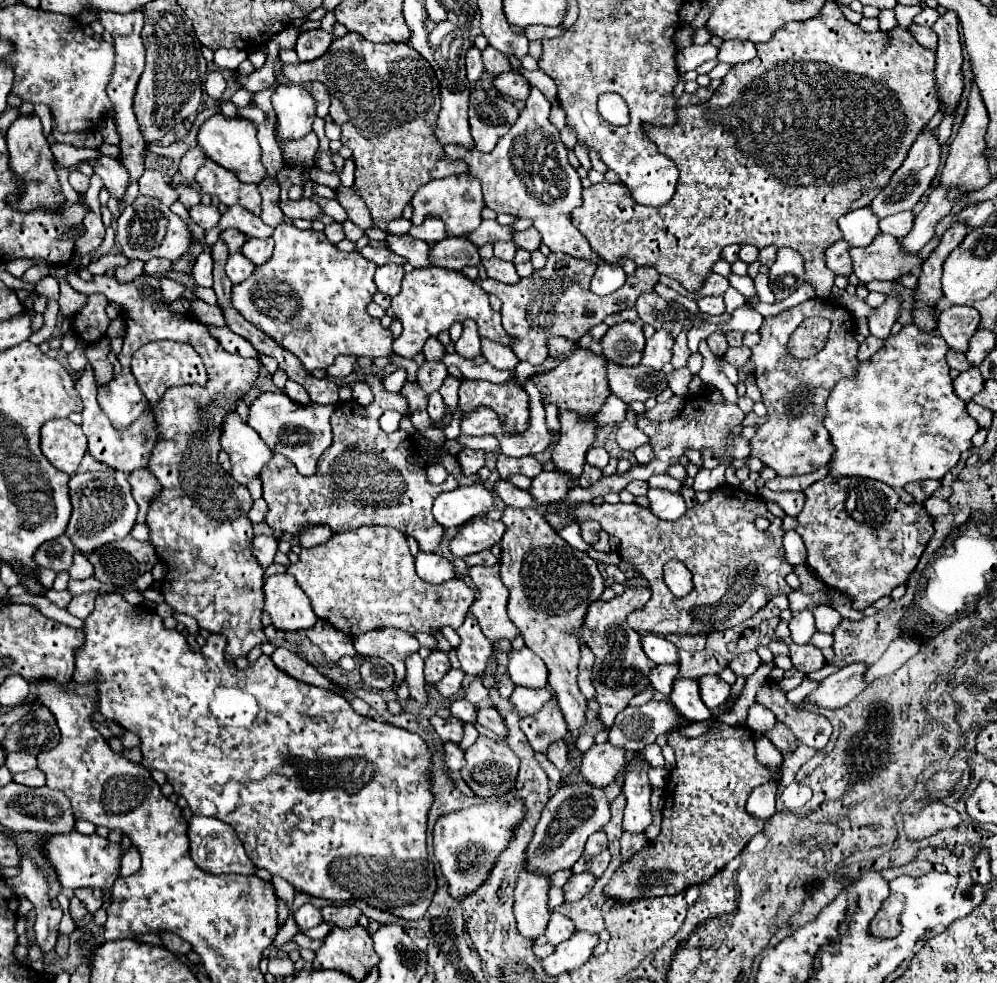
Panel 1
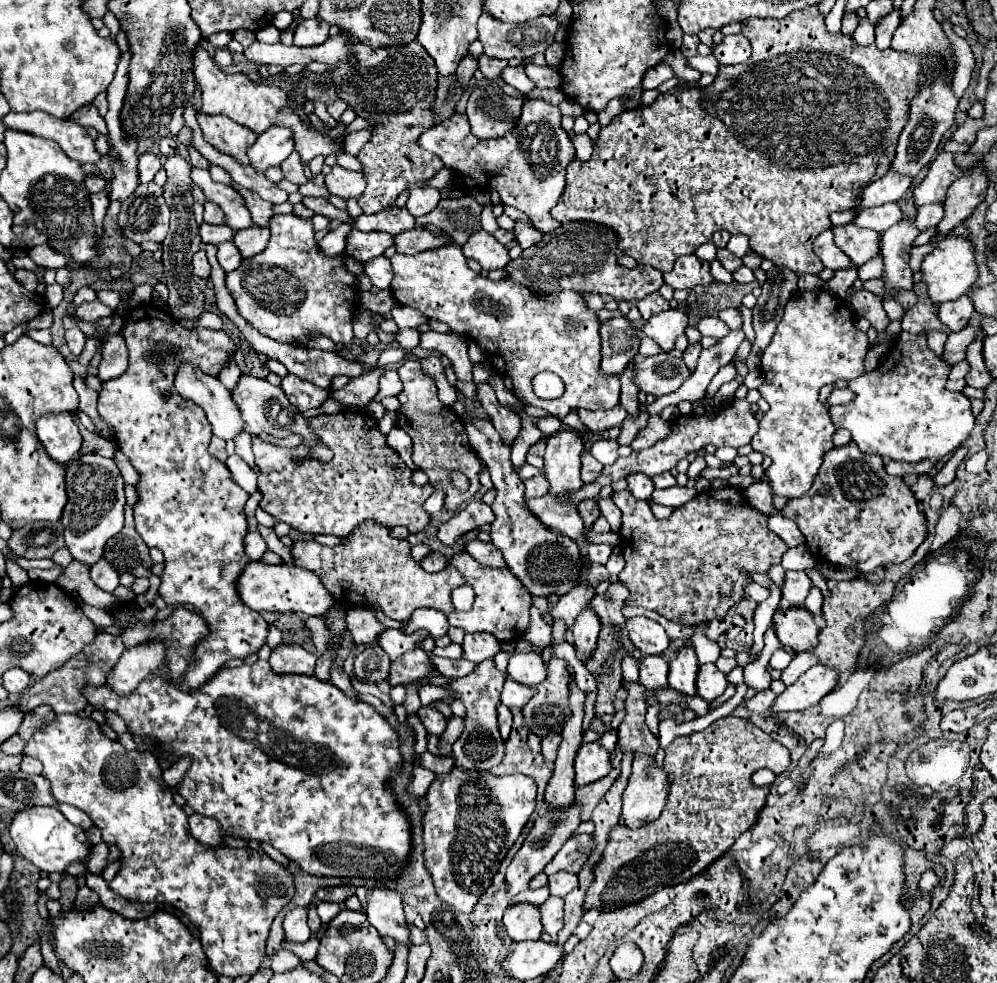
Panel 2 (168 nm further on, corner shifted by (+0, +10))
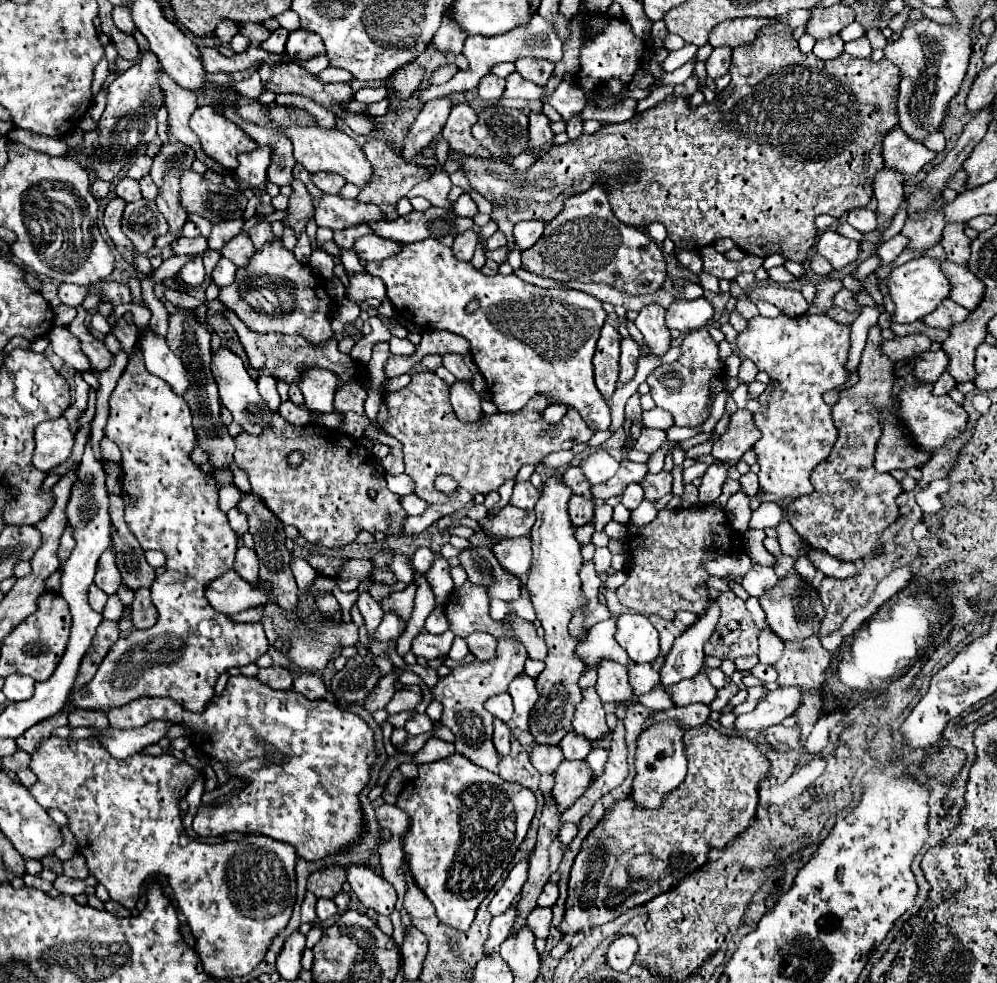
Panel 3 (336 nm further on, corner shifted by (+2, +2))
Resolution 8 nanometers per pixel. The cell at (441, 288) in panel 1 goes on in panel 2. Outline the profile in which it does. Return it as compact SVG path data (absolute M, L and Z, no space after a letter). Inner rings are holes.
M456 244L426 250L416 256L396 254L392 268L394 298L428 318L446 322L450 330L478 342L486 350L488 360L494 360L492 366L502 376L512 376L514 392L520 400L558 418L566 418L572 408L608 410L618 404L618 376L604 376L604 372L600 372L600 322L580 294L576 296L576 292L568 290L556 296L536 298L528 288L510 280L490 282L468 268ZM544 370L558 374L564 382L566 390L556 400L542 400L532 390L532 378Z

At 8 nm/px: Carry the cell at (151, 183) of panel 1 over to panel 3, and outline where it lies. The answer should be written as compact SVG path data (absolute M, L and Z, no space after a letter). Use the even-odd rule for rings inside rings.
M142 154L134 160L134 164L130 166L128 170L128 176L134 178L134 180L140 180L142 176L146 176L150 172L150 166L152 166L152 158L148 154Z

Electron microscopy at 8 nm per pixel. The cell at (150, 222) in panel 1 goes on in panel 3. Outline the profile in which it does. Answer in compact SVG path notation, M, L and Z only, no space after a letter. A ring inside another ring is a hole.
M136 200L126 204L122 216L122 232L134 244L136 252L146 254L158 236L168 232L166 218L152 200Z

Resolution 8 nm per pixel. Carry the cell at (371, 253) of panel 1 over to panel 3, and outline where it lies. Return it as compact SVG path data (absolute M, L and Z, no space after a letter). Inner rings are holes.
M358 224L356 228L344 228L344 230L338 230L338 232L334 232L334 242L338 244L338 246L342 246L342 248L352 248L352 244L358 240L358 238L362 238L364 234L370 234L372 230L368 228L368 224Z

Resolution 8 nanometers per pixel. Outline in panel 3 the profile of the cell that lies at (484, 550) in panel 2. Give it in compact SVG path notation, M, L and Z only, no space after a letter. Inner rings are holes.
M530 536L500 540L492 550L494 556L500 560L500 564L504 566L504 570L512 572L514 576L518 574L520 580L526 580L526 574L530 572L530 560L532 560Z

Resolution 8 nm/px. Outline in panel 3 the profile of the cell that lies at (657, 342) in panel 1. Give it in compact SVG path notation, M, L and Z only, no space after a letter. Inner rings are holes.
M704 298L696 300L676 300L666 310L666 326L670 330L690 332L696 326L706 326L714 314L714 306Z

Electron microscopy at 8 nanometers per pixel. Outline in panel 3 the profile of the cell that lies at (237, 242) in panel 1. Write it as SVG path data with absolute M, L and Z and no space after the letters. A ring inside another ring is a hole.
M180 236L172 244L172 254L176 254L176 256L180 256L180 254L204 254L206 250L208 250L208 242L202 236L198 236L198 238Z

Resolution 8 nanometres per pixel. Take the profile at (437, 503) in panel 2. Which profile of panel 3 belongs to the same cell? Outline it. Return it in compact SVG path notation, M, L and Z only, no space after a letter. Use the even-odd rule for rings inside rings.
M408 494L408 496L402 496L400 498L400 504L404 508L404 512L408 516L420 516L424 510L426 510L426 502L414 494Z

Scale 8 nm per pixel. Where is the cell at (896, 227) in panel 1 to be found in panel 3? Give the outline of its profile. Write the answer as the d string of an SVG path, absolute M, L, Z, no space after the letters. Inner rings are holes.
M856 208L854 212L846 214L846 222L852 228L860 230L860 232L872 232L872 230L876 230L876 224L878 224L876 220L878 220L876 212L870 210L870 208Z

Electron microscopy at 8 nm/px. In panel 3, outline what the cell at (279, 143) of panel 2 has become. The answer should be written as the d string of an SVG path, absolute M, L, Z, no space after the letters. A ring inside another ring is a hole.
M258 146L254 152L238 156L238 168L234 170L234 180L240 190L262 188L266 182L266 170L270 166L272 150L268 146Z

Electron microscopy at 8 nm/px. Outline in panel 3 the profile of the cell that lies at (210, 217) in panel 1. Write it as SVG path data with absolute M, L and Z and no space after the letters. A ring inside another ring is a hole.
M242 218L214 224L212 234L210 234L210 238L208 238L208 248L220 250L226 242L230 242L234 236L238 236L238 234L242 232L242 226L244 226L244 220L242 220Z

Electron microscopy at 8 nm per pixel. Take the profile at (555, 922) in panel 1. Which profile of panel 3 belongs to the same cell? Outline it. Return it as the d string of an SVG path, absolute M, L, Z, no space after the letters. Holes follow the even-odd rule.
M536 906L530 916L528 916L528 928L536 938L548 938L548 928L552 920L552 910L550 908L540 908Z

